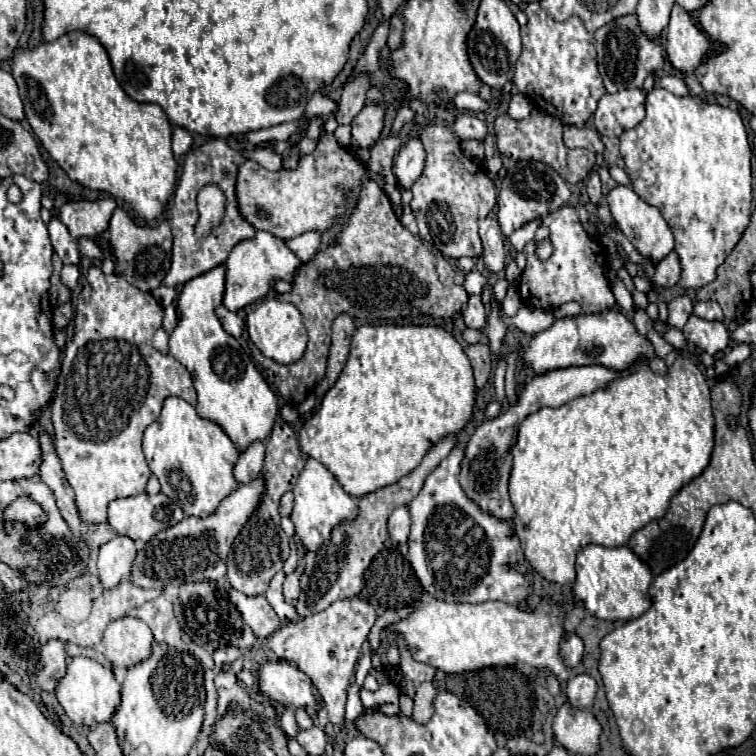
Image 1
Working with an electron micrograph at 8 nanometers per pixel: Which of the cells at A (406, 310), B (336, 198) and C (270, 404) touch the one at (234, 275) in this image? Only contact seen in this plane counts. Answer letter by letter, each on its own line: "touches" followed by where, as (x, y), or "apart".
A: touches (296, 271)
B: touches (270, 234)
C: touches (224, 284)

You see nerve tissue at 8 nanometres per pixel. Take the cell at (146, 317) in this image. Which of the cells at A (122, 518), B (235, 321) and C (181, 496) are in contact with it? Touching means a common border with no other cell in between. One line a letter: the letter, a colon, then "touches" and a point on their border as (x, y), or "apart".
A: touches (119, 498)
B: apart
C: touches (155, 420)

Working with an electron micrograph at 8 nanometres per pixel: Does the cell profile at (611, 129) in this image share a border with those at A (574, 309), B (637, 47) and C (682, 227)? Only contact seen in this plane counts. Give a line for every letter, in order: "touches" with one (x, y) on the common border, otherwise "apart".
A: apart
B: touches (622, 89)
C: touches (641, 120)

